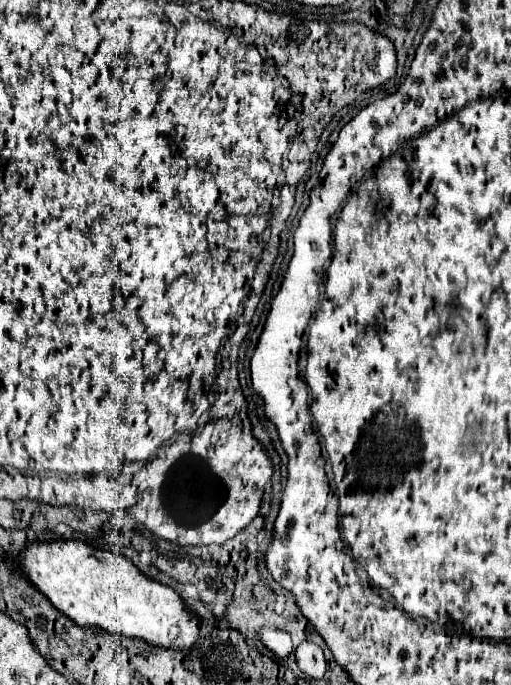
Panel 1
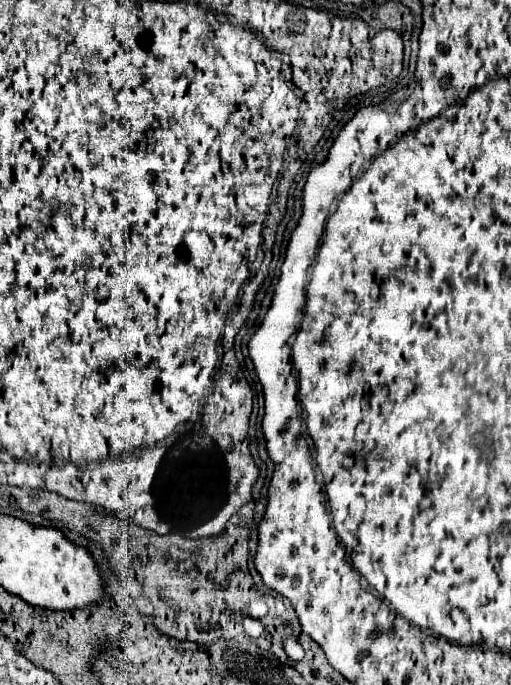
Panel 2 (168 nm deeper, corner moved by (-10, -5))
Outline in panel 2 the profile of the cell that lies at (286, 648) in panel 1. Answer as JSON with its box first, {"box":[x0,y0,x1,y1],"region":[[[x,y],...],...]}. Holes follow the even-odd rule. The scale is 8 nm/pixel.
{"box":[245,618,263,638],"region":[[[245,618],[245,632],[251,636],[251,638],[259,638],[261,634],[263,634],[263,626],[261,626],[261,622],[259,620],[255,620],[255,618]]]}

